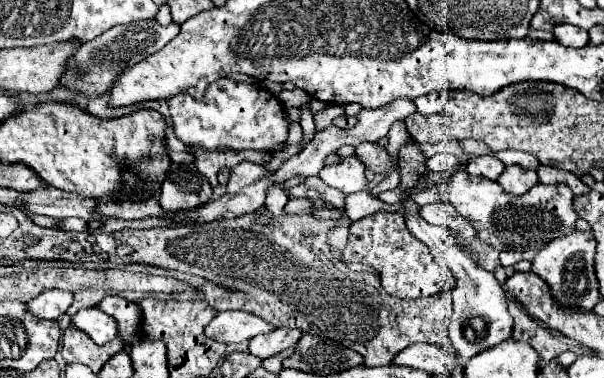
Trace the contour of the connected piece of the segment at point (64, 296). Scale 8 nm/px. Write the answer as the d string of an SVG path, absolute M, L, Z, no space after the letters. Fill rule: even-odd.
M50 289L50 291L38 295L36 299L32 299L28 303L28 309L32 313L36 313L40 319L54 319L54 321L58 321L68 311L70 305L72 305L72 293L70 291Z

